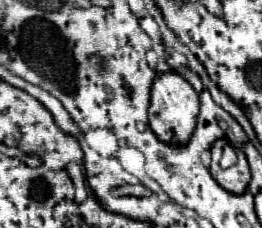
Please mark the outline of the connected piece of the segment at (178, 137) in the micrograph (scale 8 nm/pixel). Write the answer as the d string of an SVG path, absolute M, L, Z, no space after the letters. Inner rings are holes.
M166 71L154 79L148 115L150 115L150 127L158 135L158 139L162 139L164 143L174 143L174 145L186 143L196 127L198 111L200 111L198 93L182 75L174 71Z

